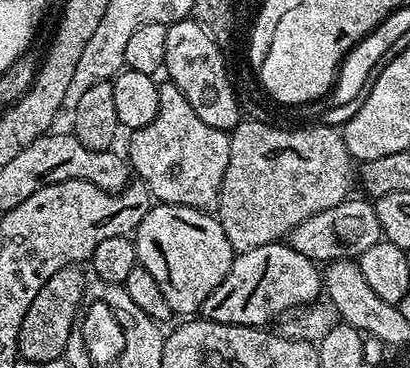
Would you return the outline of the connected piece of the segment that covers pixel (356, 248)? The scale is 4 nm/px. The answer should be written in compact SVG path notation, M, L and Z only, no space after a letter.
M361 196L355 197L350 197L323 212L315 213L309 220L295 226L289 235L291 247L316 264L326 264L330 261L356 259L366 249L382 241L382 230L374 203Z

